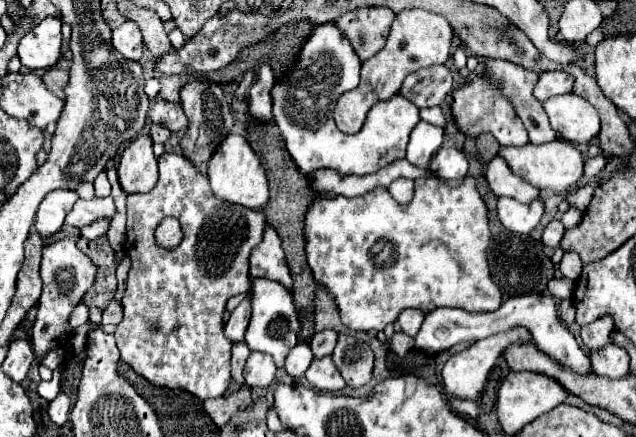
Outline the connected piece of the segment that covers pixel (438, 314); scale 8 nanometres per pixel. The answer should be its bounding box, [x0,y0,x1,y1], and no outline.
[415,295,593,375]

